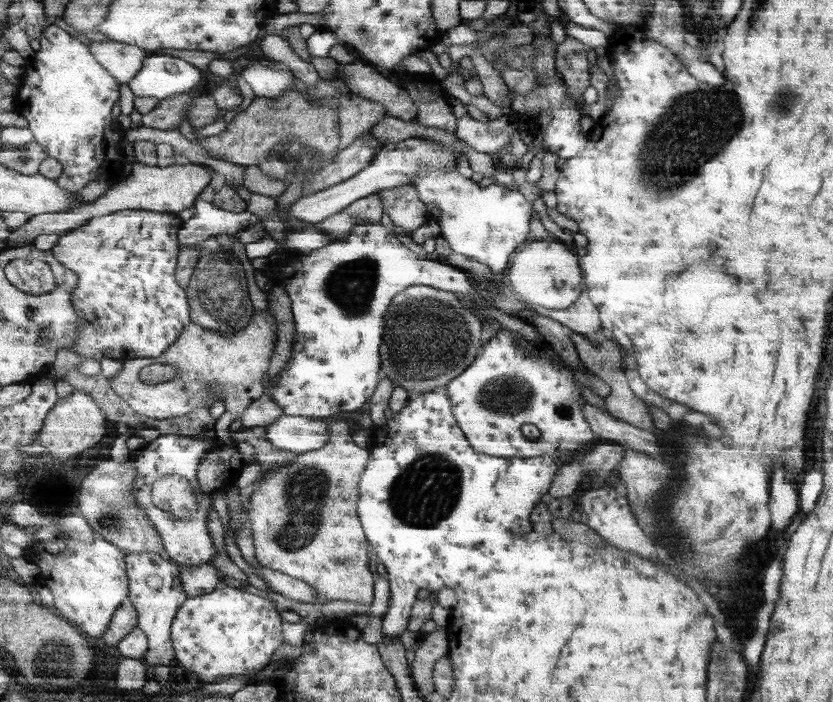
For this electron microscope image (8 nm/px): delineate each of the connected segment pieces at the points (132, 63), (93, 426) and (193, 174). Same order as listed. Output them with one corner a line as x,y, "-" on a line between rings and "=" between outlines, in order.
93,42
91,52
121,86
131,84
137,78
139,70
143,70
145,62
153,56
153,52
149,50
123,42
=
77,390
75,394
61,398
61,402
51,410
43,430
39,432
37,448
47,452
53,460
69,462
77,454
97,446
105,438
105,434
107,434
107,420
101,410
101,404
91,394
=
123,140
123,154
127,156
127,162
131,164
133,172
121,182
113,184
107,194
97,198
95,202
81,204
81,208
75,208
73,212
59,212
59,214
37,214
31,216
29,222
21,228
15,228
11,238
7,240
7,248
23,248
23,246
33,246
35,238
39,234
59,234
65,236
69,232
75,232
79,226
85,226
87,222
101,218
101,216
111,216
121,210
153,210
153,212
163,212
163,214
173,214
179,216
183,210
193,210
195,204
199,202
199,194
209,186
211,182
211,172
207,168
195,166
195,164
173,164
167,168
159,166
147,166
141,164
135,152
133,142

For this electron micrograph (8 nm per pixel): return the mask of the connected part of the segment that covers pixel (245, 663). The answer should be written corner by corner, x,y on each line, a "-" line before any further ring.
221,586
215,592
207,596
189,598
183,608
179,610
175,622
173,622
173,644
177,650
177,662
185,672
193,672
195,680
209,684
209,682
221,682
229,676
241,676
241,674
255,674
263,670
267,664
273,662
273,654
287,644
285,632
283,632
283,620
279,616
281,612
275,610
275,602
261,598
255,590
241,590
231,586

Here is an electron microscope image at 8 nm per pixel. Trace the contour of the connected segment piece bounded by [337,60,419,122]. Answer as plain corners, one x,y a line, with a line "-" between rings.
355,60
353,64
339,64
337,78
347,84
349,92
365,100
385,104
389,116
401,118
405,122
413,122
419,116
419,104
411,98
411,94
403,86
397,88
377,68
365,64
363,60

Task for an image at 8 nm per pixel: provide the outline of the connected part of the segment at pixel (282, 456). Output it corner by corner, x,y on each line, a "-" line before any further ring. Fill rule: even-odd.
241,428
239,432
231,432
231,440
233,444
241,444
241,442
247,442
255,448
255,454
259,458
259,464
261,464
261,476
263,472
269,472
285,462
291,462
293,458
301,456
297,452
289,452
289,450
281,450
277,448
269,438
267,438
267,428
251,428
251,430
245,430

